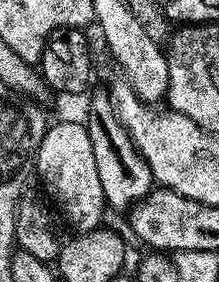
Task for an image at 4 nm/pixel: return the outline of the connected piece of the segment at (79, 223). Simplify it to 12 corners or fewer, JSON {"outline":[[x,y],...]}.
{"outline":[[49,124],[35,176],[73,230],[101,228],[87,124]]}

